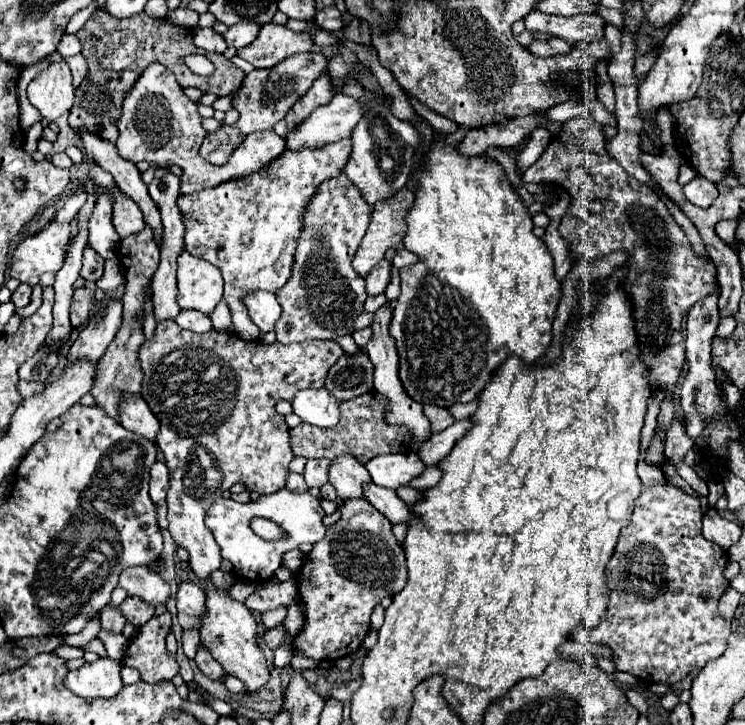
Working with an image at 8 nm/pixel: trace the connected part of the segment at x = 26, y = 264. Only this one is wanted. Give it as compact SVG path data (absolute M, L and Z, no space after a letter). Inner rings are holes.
M51 221L37 235L27 237L23 243L17 245L13 253L9 271L11 277L35 287L45 271L57 273L65 261L69 235L71 235L69 223L61 225Z

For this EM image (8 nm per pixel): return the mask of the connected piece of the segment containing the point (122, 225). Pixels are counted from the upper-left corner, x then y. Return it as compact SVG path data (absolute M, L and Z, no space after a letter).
M101 187L101 193L107 193L111 197L113 205L113 227L119 233L119 237L129 237L145 227L143 213L135 205L133 199L129 199L125 193L113 193L107 187Z

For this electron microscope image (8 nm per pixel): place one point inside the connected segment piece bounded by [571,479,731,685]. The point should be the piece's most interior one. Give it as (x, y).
(659, 626)

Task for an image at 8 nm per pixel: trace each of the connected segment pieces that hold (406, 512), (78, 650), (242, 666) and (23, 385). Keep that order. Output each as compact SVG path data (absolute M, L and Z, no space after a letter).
M367 483L363 487L363 495L391 523L409 523L409 519L413 517L409 505L403 503L393 489L385 489L385 487L379 487L375 483Z
M62 645L57 647L52 653L68 661L82 658L84 652L84 649L81 647Z
M205 589L205 613L201 615L201 643L211 651L213 659L221 663L221 667L241 679L247 687L247 691L257 691L257 687L265 685L269 681L269 669L265 663L265 657L261 649L257 647L255 633L257 633L257 623L249 609L231 599L227 589Z
M19 381L17 383L17 387L19 387L19 395L21 397L33 397L33 395L37 395L45 385L41 383L41 381Z

